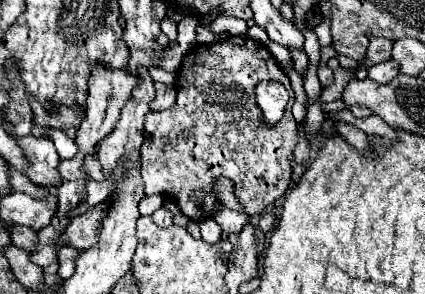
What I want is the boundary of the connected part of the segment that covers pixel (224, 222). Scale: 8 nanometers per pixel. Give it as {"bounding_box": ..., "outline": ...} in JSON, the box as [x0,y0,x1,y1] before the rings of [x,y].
{"bounding_box":[211,206,251,234],"outline":[[[217,206],[215,214],[211,216],[223,230],[223,234],[233,234],[233,232],[241,232],[243,226],[251,220],[249,216],[243,216],[243,212],[235,212],[235,210],[229,210],[225,206]]]}

